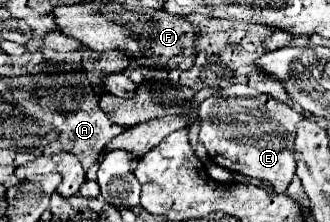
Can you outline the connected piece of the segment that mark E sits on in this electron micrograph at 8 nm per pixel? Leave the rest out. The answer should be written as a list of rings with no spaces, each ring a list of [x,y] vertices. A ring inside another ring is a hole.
[[[211,95],[199,107],[199,141],[205,145],[211,161],[223,169],[243,173],[267,181],[275,193],[285,193],[295,175],[293,141],[297,135],[297,123],[301,113],[295,113],[289,105],[269,97],[221,97]],[[285,127],[285,135],[281,129]]]

